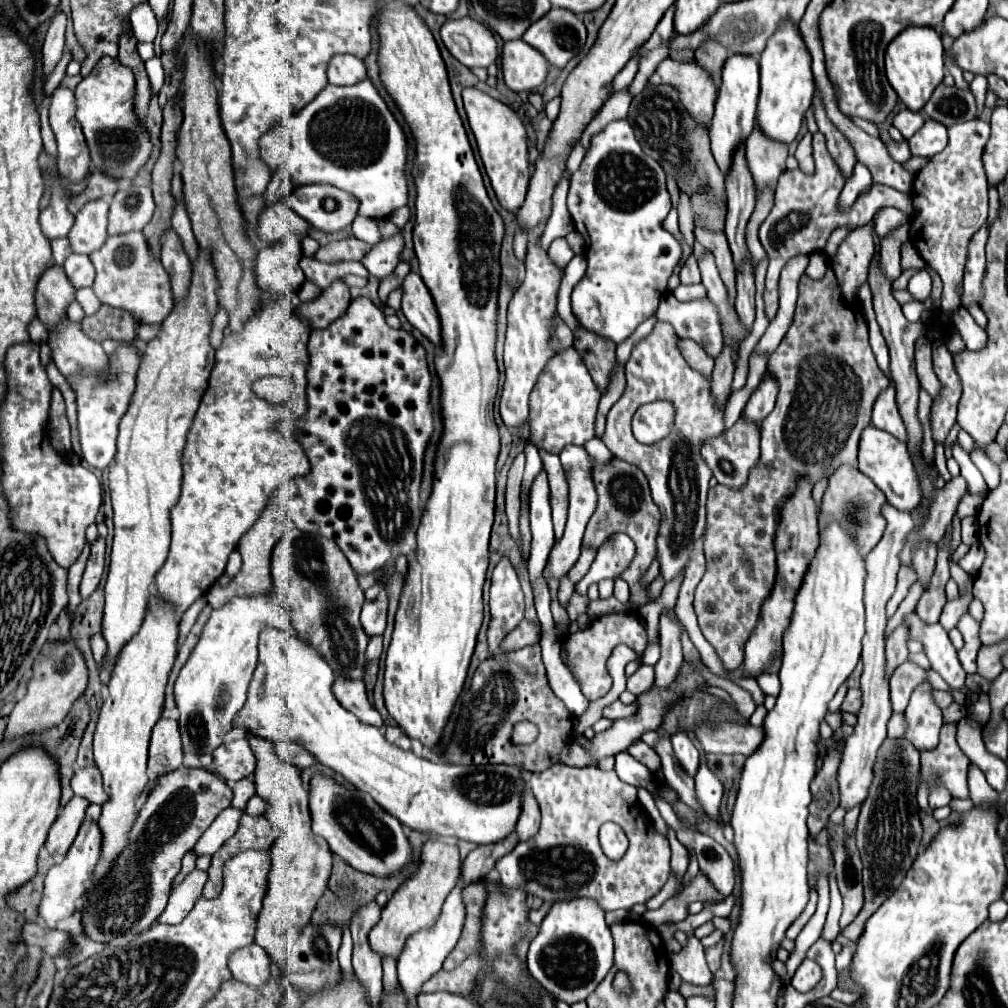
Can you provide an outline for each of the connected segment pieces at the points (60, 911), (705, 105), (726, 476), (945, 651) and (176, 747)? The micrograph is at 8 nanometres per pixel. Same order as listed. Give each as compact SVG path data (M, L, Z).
M92 804L88 808L86 820L80 826L80 832L78 832L74 844L70 846L66 858L60 864L56 864L46 876L46 888L44 888L44 896L42 896L42 904L40 904L40 920L38 920L46 928L56 928L58 920L70 916L80 906L80 898L86 892L86 886L90 884L90 876L102 854L102 832L98 826L100 812L102 812L102 806L98 806L98 804Z
M666 58L658 64L656 72L650 76L648 84L670 84L676 90L680 90L680 102L704 128L708 128L712 114L714 114L714 102L716 102L716 82L712 76L702 72L700 64L694 60L690 62L678 62L672 58Z
M738 418L736 424L726 434L720 434L720 436L704 442L702 456L708 462L708 466L714 474L714 478L718 480L718 484L722 484L726 488L732 488L732 490L740 490L742 484L748 482L750 470L760 460L760 432L758 432L758 426L744 420L744 418Z
M916 612L906 614L904 624L908 624L910 640L920 640L924 644L924 654L928 656L932 668L944 678L944 682L952 690L964 688L966 672L960 666L956 648L952 646L946 630L940 624L924 624Z
M160 718L152 730L148 774L162 776L174 772L182 762L182 742L178 732L178 722Z

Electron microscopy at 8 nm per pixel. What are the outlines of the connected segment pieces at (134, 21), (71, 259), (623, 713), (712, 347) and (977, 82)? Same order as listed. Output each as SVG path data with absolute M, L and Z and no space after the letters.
M148 2L138 4L138 6L132 8L130 24L132 24L132 30L134 30L134 34L140 42L152 42L156 38L158 22L156 22L156 16L154 16Z
M70 254L64 262L64 270L74 288L88 288L94 284L94 268L86 254Z
M616 700L616 702L612 702L612 704L608 704L606 708L604 708L604 716L606 718L610 718L610 720L618 720L618 718L626 718L626 716L632 716L636 712L636 702L634 704L622 704L620 700Z
M673 294L662 296L660 306L656 310L656 318L664 320L674 326L680 338L696 340L706 352L716 360L724 348L720 320L716 308L710 300L694 300L694 302L680 302Z
M976 76L976 78L972 80L972 84L970 84L970 90L972 90L972 94L976 96L976 104L978 104L974 118L980 118L982 110L984 110L984 98L986 98L986 92L988 92L988 82L986 82L986 78L984 78L984 76Z

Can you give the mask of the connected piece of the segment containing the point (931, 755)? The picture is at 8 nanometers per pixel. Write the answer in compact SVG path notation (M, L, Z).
M944 724L940 730L940 744L932 748L932 752L920 752L920 772L924 776L932 776L936 772L940 776L940 784L952 792L952 796L968 798L968 756L960 750L956 742L956 724Z

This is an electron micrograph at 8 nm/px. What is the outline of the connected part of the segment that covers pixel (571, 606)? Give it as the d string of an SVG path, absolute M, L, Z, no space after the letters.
M574 592L572 594L572 598L568 600L568 604L566 604L566 612L568 612L568 618L570 618L570 622L574 622L580 614L586 614L586 610L588 610L588 598L586 596L580 596L578 592Z

